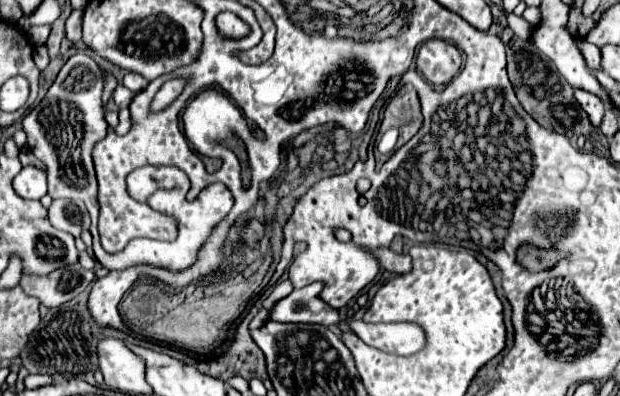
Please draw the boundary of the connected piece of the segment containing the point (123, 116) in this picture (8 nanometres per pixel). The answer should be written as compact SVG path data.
M129 108L120 109L120 123L114 129L118 135L126 135L132 129L132 117L130 117Z

